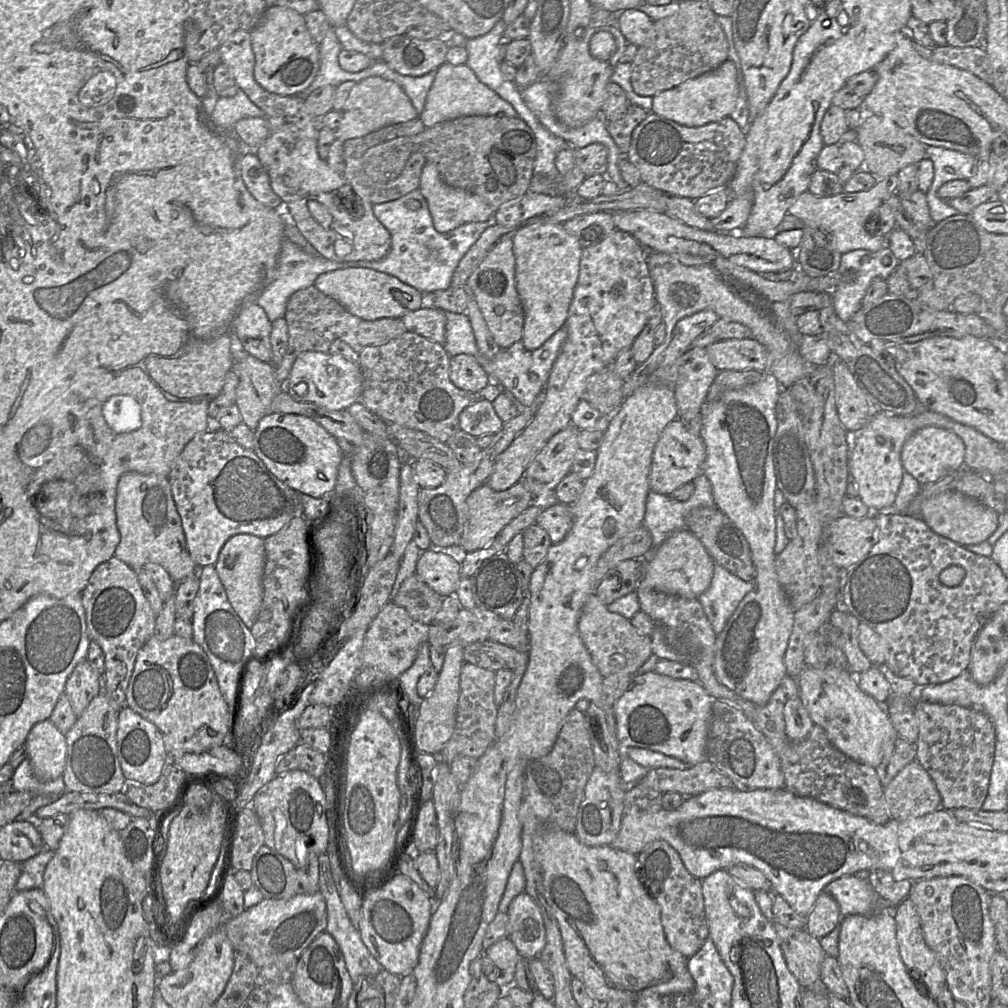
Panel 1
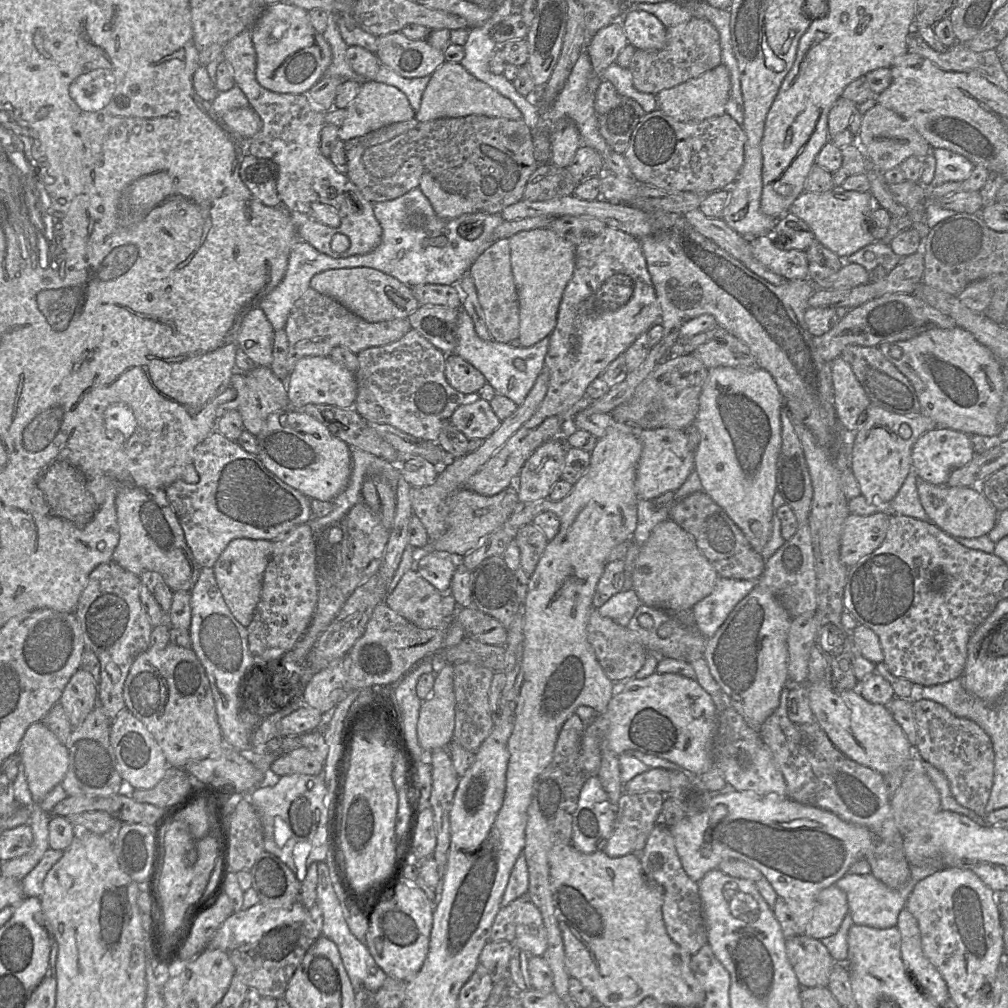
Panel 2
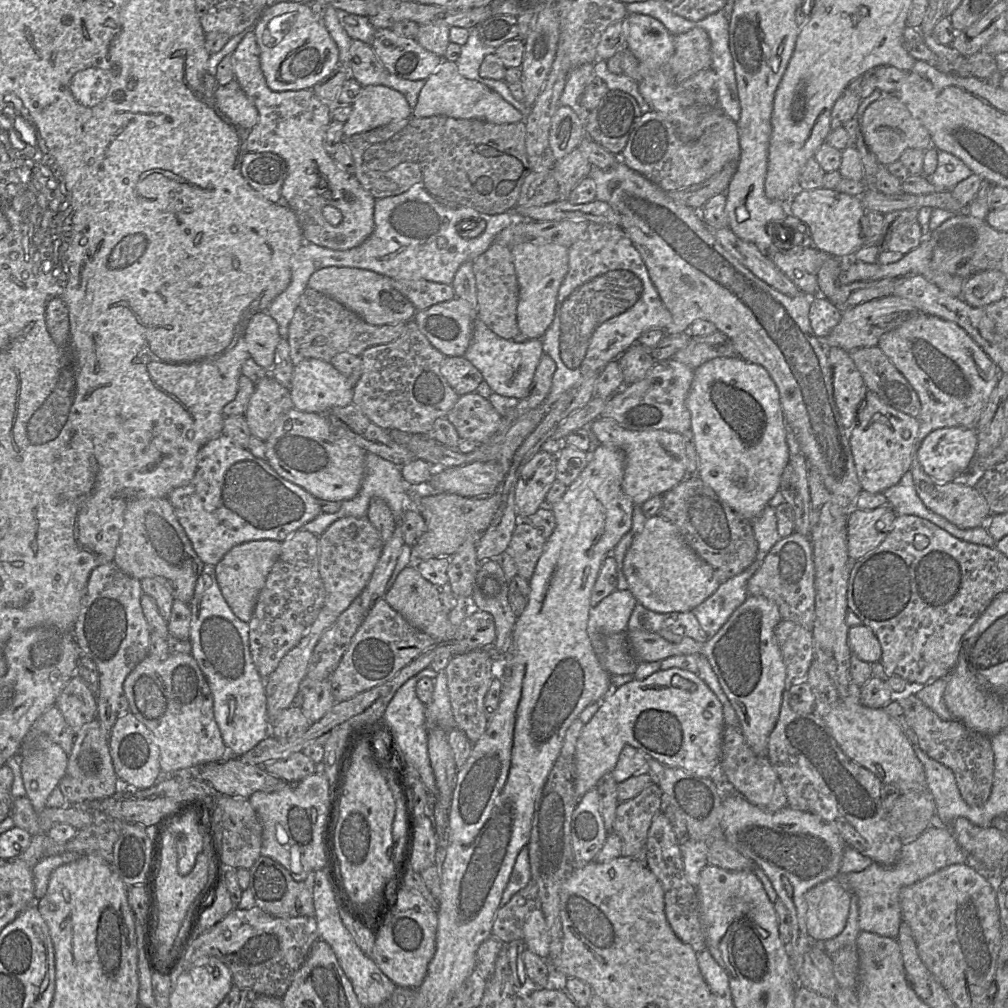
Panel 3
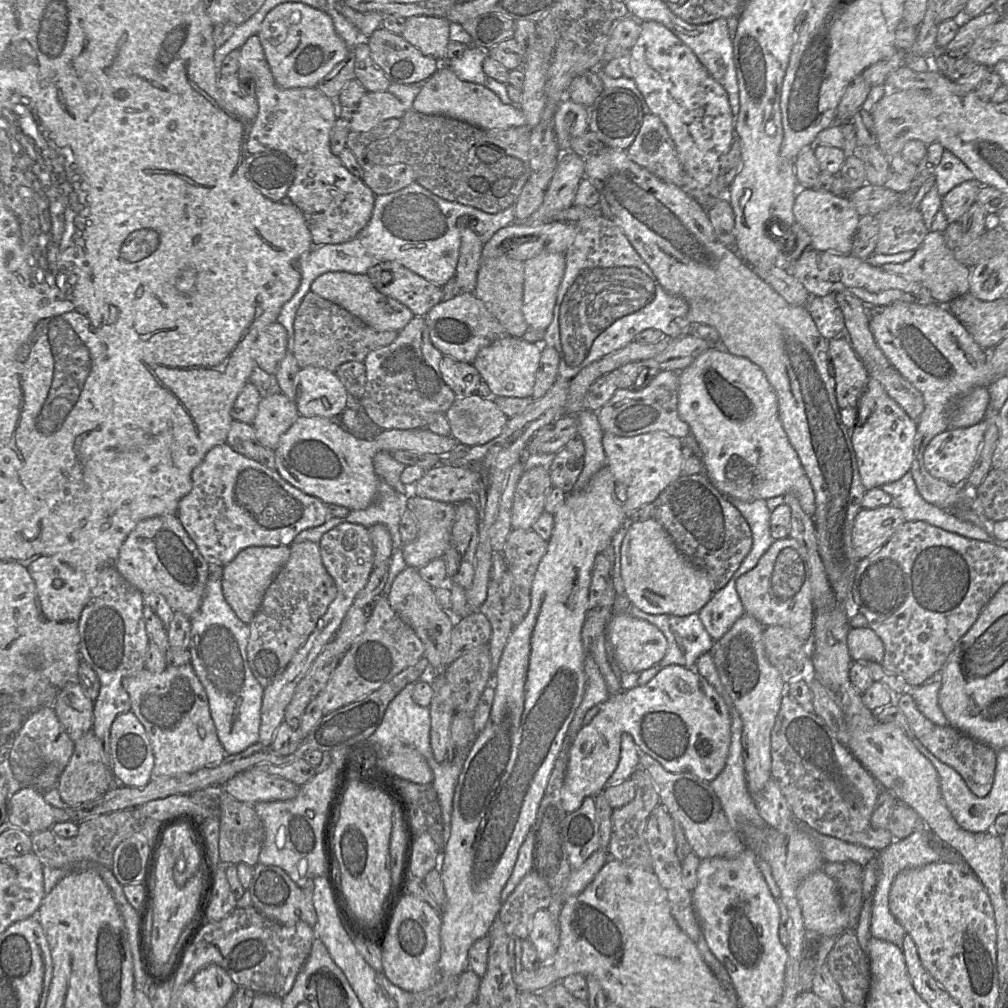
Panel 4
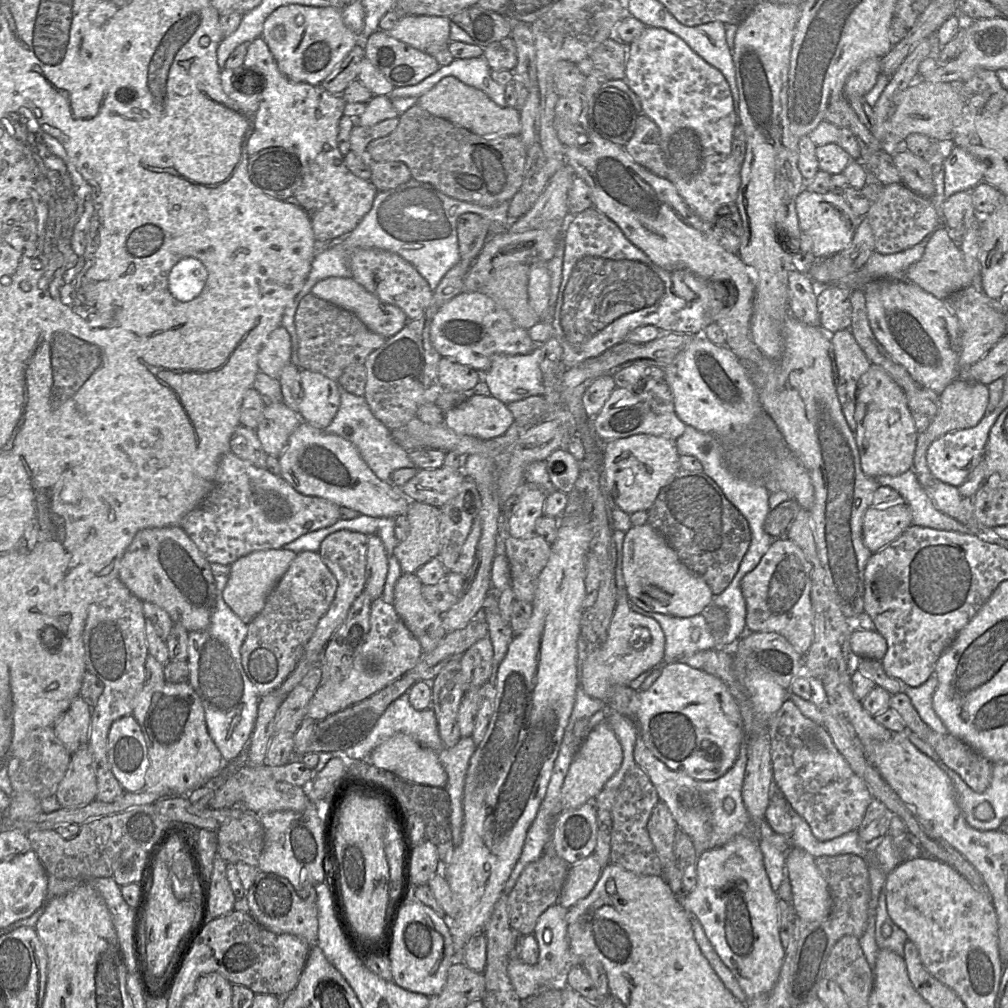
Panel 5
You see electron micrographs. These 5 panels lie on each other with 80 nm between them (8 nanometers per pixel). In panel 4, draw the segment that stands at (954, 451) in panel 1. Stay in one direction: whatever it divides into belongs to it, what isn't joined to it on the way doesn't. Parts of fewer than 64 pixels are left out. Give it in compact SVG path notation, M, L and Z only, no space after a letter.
M981 420L975 425L947 429L934 436L923 452L924 466L930 475L951 485L964 485L974 466L985 430L986 423Z

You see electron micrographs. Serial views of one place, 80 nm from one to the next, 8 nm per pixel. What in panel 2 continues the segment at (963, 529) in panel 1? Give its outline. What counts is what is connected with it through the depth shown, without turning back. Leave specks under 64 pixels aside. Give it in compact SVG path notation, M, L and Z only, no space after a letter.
M917 478L917 489L920 502L930 521L953 538L977 538L988 535L996 524L999 512L978 486L934 485Z

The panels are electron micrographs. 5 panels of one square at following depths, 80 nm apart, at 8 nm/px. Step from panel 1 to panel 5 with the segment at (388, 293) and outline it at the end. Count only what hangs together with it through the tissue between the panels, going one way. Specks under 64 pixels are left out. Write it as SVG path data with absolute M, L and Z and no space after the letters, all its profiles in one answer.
M328 277L317 282L313 286L311 293L322 300L353 313L370 331L387 339L397 334L409 321L406 314L399 307L382 302L352 277Z

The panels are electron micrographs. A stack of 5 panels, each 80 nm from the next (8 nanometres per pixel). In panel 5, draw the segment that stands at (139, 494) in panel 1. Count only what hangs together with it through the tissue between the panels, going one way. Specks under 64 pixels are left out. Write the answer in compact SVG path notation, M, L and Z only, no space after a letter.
M180 525L138 531L121 559L119 578L142 602L161 607L189 632L208 627L217 601L215 580L210 563Z

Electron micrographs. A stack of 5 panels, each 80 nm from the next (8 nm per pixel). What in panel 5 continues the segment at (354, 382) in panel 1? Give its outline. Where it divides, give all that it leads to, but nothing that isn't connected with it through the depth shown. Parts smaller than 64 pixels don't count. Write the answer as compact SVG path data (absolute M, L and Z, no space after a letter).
M300 369L300 384L300 418L317 429L326 429L340 406L339 383L320 373Z

